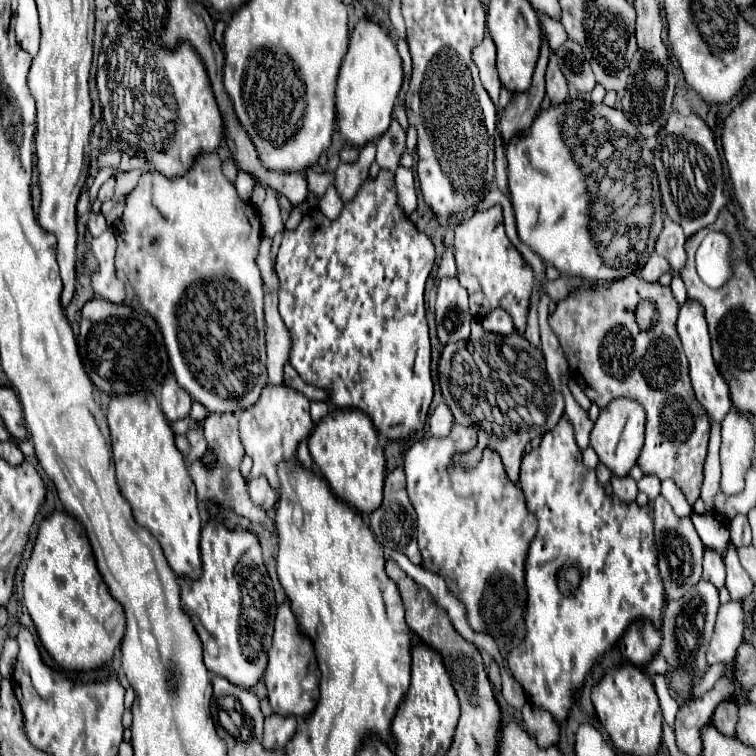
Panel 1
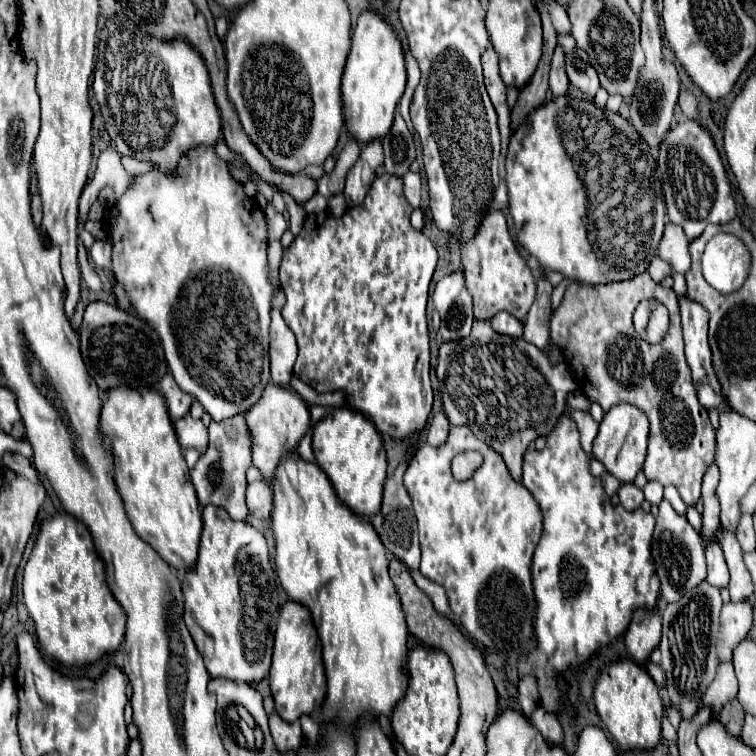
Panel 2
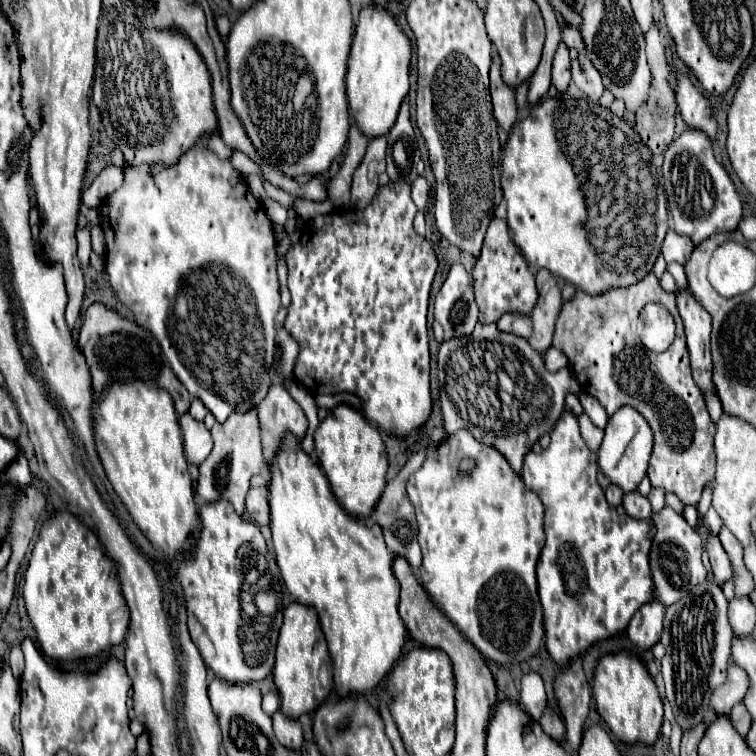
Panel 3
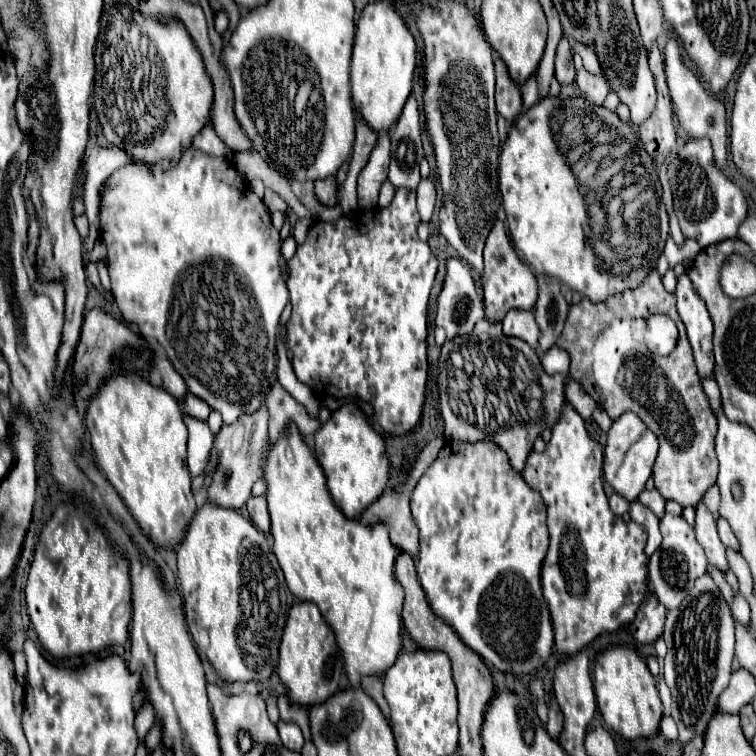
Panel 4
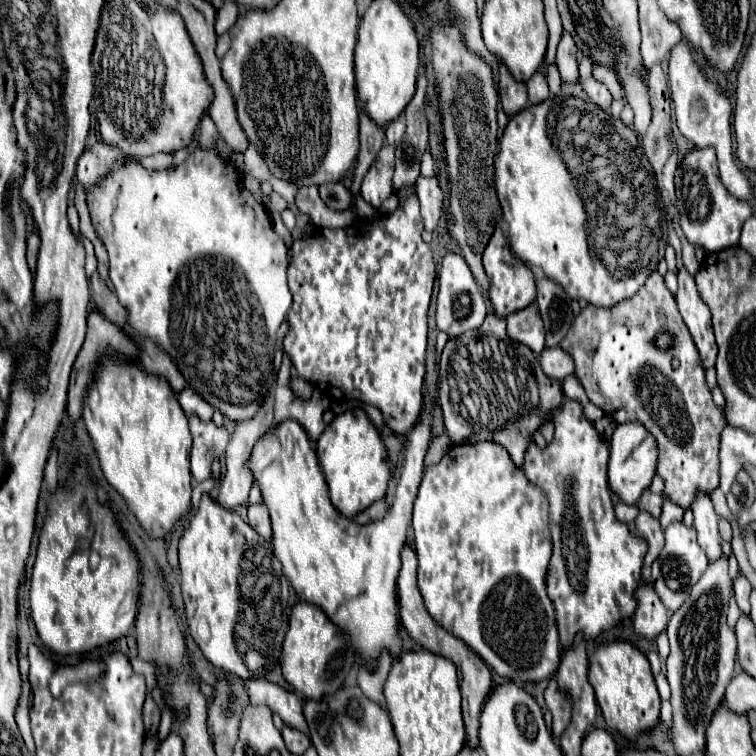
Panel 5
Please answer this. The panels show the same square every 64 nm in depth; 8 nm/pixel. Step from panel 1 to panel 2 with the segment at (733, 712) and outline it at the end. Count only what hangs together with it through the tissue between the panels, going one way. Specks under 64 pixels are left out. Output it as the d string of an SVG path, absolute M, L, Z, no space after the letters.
M732 700L730 704L724 706L724 710L720 712L718 720L728 728L730 734L734 736L740 736L740 728L744 726L744 710L742 710L742 704L738 700Z

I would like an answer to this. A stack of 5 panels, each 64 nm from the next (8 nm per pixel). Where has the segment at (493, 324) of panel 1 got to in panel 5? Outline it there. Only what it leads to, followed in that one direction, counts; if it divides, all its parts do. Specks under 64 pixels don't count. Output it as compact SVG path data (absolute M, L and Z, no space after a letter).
M530 304L522 312L514 312L506 316L506 324L508 324L508 336L512 340L526 344L536 354L540 354L546 348L544 322L540 320L540 312L536 304Z

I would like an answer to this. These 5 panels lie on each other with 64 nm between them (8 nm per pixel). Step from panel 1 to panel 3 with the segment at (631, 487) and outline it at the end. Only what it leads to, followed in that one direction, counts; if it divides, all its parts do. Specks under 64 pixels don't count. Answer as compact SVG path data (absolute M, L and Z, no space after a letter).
M638 492L624 494L624 510L628 512L628 516L652 524L652 508L650 508L646 496L642 496Z

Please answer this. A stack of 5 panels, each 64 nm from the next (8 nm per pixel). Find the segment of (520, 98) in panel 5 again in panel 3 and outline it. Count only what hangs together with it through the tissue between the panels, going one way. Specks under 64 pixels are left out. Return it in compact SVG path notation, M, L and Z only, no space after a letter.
M492 50L492 66L490 66L490 92L492 92L492 104L494 104L494 116L502 124L506 132L512 130L516 118L518 118L518 106L516 106L516 94L514 88L504 84L500 76L500 58L498 52Z

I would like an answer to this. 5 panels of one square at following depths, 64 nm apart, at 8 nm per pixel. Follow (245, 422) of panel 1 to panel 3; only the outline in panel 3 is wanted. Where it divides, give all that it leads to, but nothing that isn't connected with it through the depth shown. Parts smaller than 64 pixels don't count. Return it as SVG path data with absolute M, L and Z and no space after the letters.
M272 384L268 396L256 406L256 410L262 424L262 446L266 462L272 462L280 448L278 442L284 438L286 430L296 434L300 440L306 436L308 418L282 384Z

